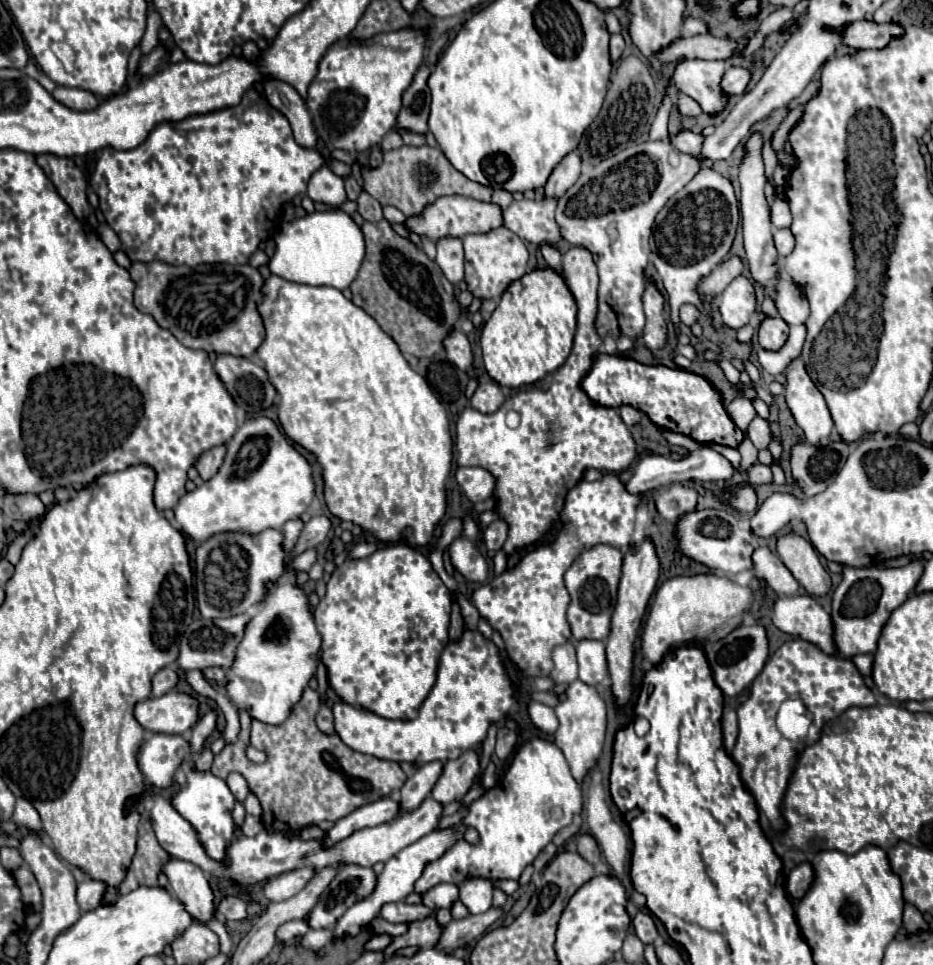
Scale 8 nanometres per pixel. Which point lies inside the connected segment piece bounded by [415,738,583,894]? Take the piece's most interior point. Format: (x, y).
(537, 797)

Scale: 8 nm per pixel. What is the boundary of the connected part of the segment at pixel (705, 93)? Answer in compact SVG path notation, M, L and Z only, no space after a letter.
M685 58L675 66L673 80L681 92L689 94L701 104L705 114L717 114L727 104L727 96L719 90L723 72L725 62Z

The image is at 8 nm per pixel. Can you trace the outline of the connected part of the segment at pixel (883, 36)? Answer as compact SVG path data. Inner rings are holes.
M857 20L855 24L847 24L847 32L843 32L843 44L855 50L863 48L883 48L893 36L901 36L903 28L897 22L877 24L869 20Z

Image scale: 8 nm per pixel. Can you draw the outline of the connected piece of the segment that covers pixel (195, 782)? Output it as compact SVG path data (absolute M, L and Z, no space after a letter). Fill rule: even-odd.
M187 760L187 766L189 766L187 786L183 786L173 796L171 804L197 830L199 840L203 842L207 854L213 860L223 860L227 846L233 842L233 818L231 818L231 810L233 810L235 798L233 798L233 794L231 794L231 790L229 790L229 786L227 786L225 780L213 776L211 772L197 772L195 768L191 768L189 762L191 760Z

